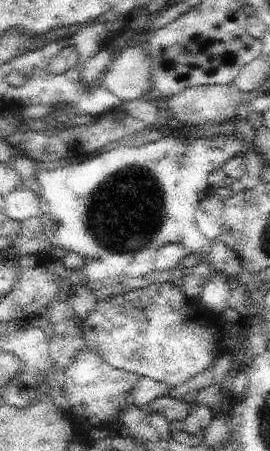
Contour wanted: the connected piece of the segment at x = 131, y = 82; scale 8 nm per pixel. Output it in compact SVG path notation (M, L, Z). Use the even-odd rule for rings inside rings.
M138 45L124 47L118 52L100 80L102 86L122 102L140 99L151 90L152 81L151 58Z

